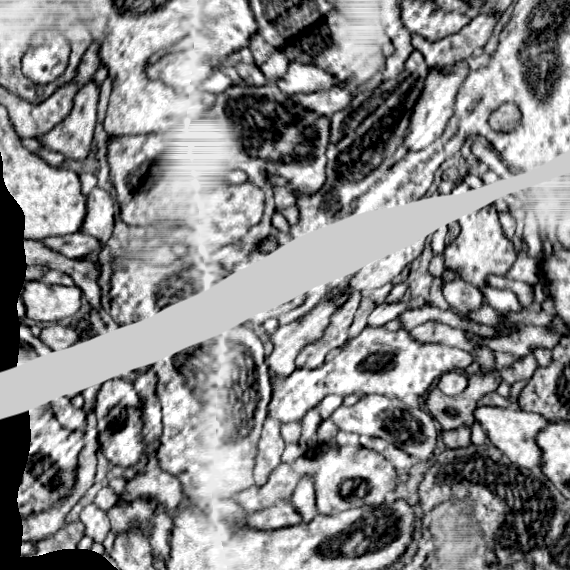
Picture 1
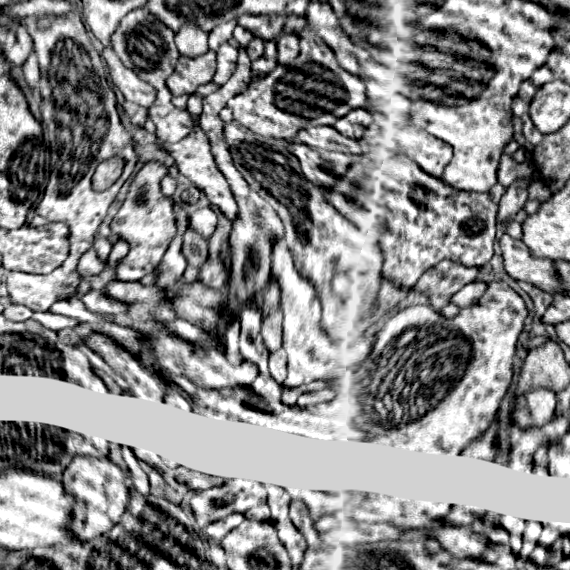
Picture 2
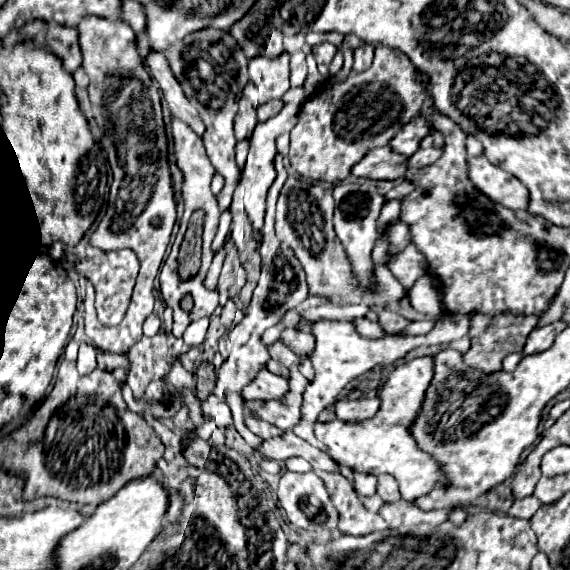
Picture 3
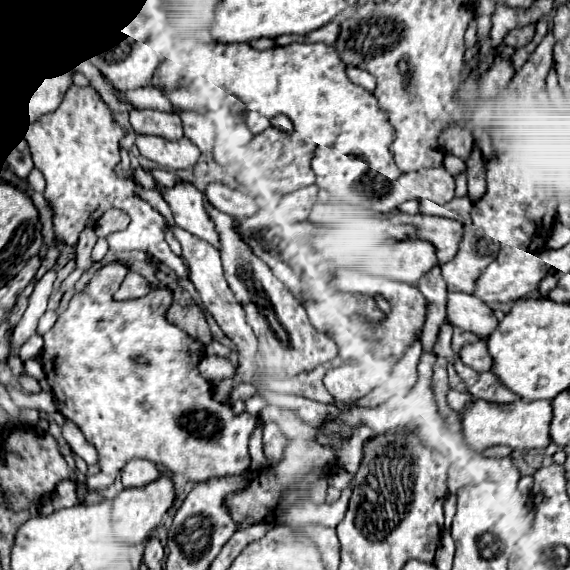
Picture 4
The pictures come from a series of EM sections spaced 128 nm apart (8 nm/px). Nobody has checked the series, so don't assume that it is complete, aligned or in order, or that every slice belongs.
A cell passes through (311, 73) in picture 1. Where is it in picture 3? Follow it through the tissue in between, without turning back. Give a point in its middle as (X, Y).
(381, 165)

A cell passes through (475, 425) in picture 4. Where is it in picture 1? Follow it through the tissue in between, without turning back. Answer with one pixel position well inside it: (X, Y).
(45, 302)

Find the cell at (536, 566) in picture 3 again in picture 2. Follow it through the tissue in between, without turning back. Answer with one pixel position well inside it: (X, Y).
(534, 528)

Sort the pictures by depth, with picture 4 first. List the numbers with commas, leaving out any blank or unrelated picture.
4, 1, 2, 3

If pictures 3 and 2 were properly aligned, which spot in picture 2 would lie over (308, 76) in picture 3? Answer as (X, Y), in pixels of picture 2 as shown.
(237, 62)

